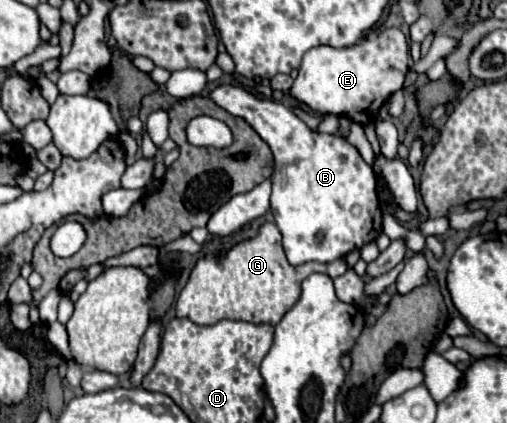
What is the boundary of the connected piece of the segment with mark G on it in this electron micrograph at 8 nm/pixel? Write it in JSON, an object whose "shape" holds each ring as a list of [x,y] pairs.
{"shape":[[[264,222],[254,238],[234,244],[226,252],[208,254],[194,264],[186,286],[176,298],[176,316],[188,318],[200,326],[216,324],[222,318],[276,326],[278,320],[282,320],[282,316],[298,302],[302,280],[314,272],[338,278],[346,272],[346,262],[334,260],[334,264],[292,266],[286,260],[282,236],[276,224]]]}

